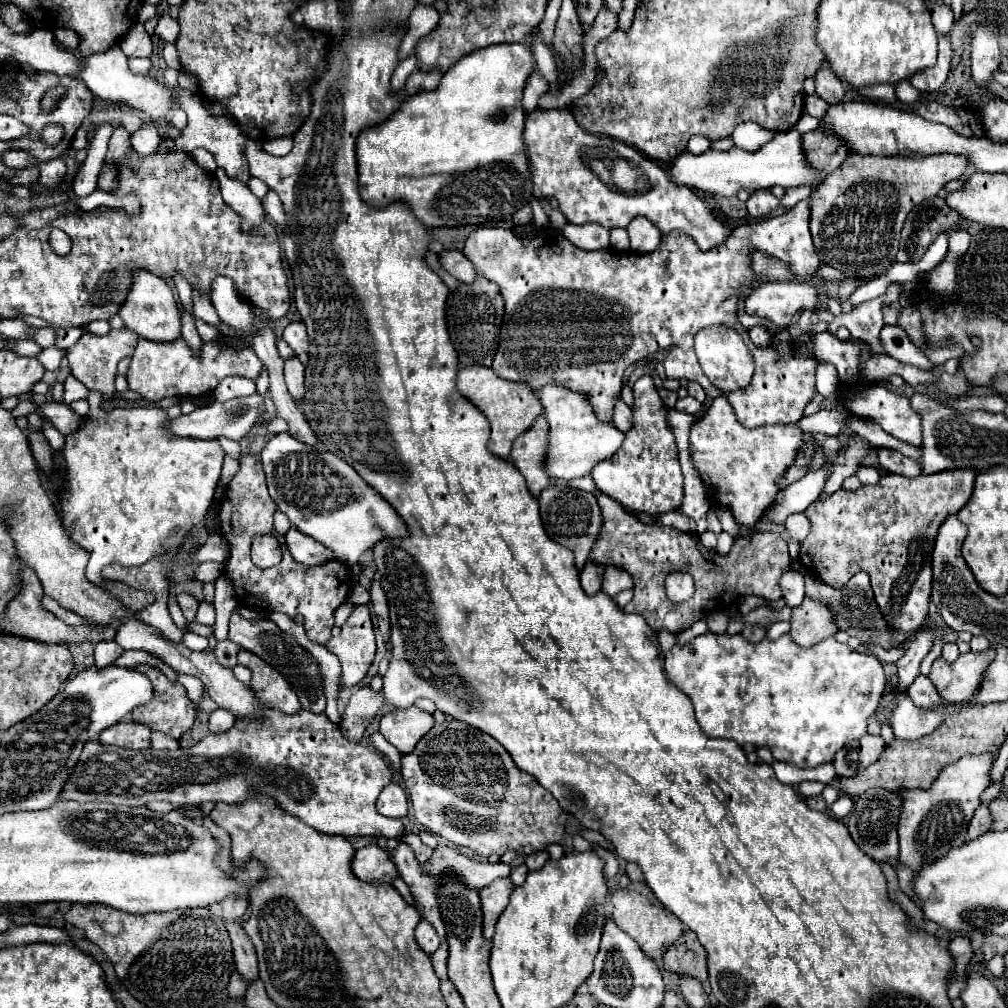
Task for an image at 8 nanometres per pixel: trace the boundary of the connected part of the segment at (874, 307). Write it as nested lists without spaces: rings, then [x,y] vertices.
[[[870,300],[870,302],[862,302],[858,306],[854,306],[854,310],[850,314],[832,314],[832,320],[828,324],[828,330],[832,334],[836,334],[838,328],[848,328],[852,338],[856,340],[866,340],[870,344],[872,354],[882,354],[884,346],[882,340],[878,338],[884,320],[882,320],[882,300]]]

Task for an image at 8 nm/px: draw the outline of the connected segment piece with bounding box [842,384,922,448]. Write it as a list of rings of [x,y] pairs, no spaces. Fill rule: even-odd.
[[[882,384],[868,388],[866,392],[852,392],[852,390],[844,390],[842,398],[846,400],[846,406],[862,418],[870,418],[874,422],[878,422],[890,436],[920,448],[922,446],[922,426],[920,426],[920,418],[918,414],[914,414],[914,410],[910,408],[910,400],[906,396],[894,394],[890,390],[886,390]]]

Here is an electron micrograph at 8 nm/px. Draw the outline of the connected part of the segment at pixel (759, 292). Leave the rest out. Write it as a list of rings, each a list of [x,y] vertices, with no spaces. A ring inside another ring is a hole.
[[[762,282],[744,302],[744,312],[774,322],[776,326],[788,326],[798,310],[816,308],[816,290],[810,284],[794,282]]]

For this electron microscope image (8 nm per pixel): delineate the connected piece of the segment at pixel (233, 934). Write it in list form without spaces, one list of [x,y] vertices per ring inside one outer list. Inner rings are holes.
[[[226,924],[228,934],[232,938],[232,948],[234,948],[234,964],[236,964],[236,972],[244,978],[244,982],[250,986],[252,982],[256,982],[258,976],[258,960],[256,960],[256,950],[250,942],[250,938],[246,936],[246,932],[242,930],[240,924]]]

